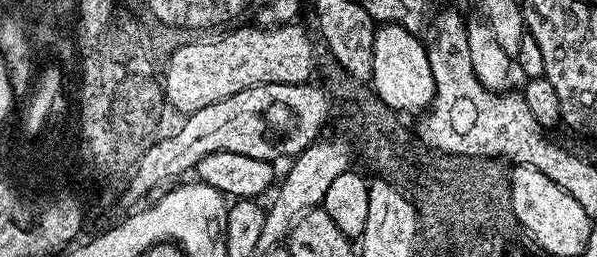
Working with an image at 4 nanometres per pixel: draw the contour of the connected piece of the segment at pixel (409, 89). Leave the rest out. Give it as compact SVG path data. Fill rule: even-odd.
M385 23L377 26L374 37L374 64L370 80L373 92L383 101L390 105L392 110L398 113L414 113L414 115L427 110L436 96L436 82L433 70L430 69L429 57L423 42L419 43L417 36L397 23Z

